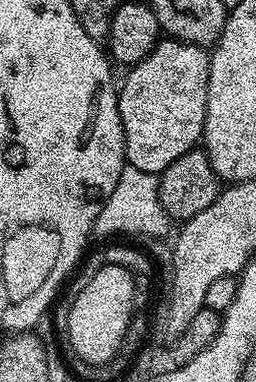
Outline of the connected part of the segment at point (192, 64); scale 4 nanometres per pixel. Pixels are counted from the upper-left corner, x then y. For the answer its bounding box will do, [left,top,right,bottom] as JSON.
[117,37,210,176]

